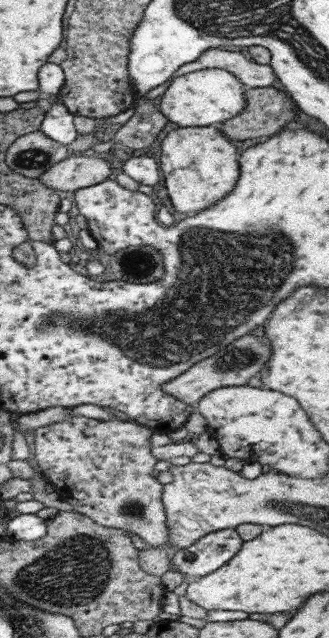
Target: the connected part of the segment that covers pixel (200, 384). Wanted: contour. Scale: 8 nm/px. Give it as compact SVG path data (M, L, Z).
M255 335L241 336L235 343L226 345L225 349L221 349L221 353L213 353L213 356L206 357L193 365L188 372L177 377L177 380L170 382L169 385L165 385L163 389L187 404L197 405L201 401L201 397L214 389L246 385L249 379L263 371L269 357L271 357L271 347L267 343L259 341L259 337Z

